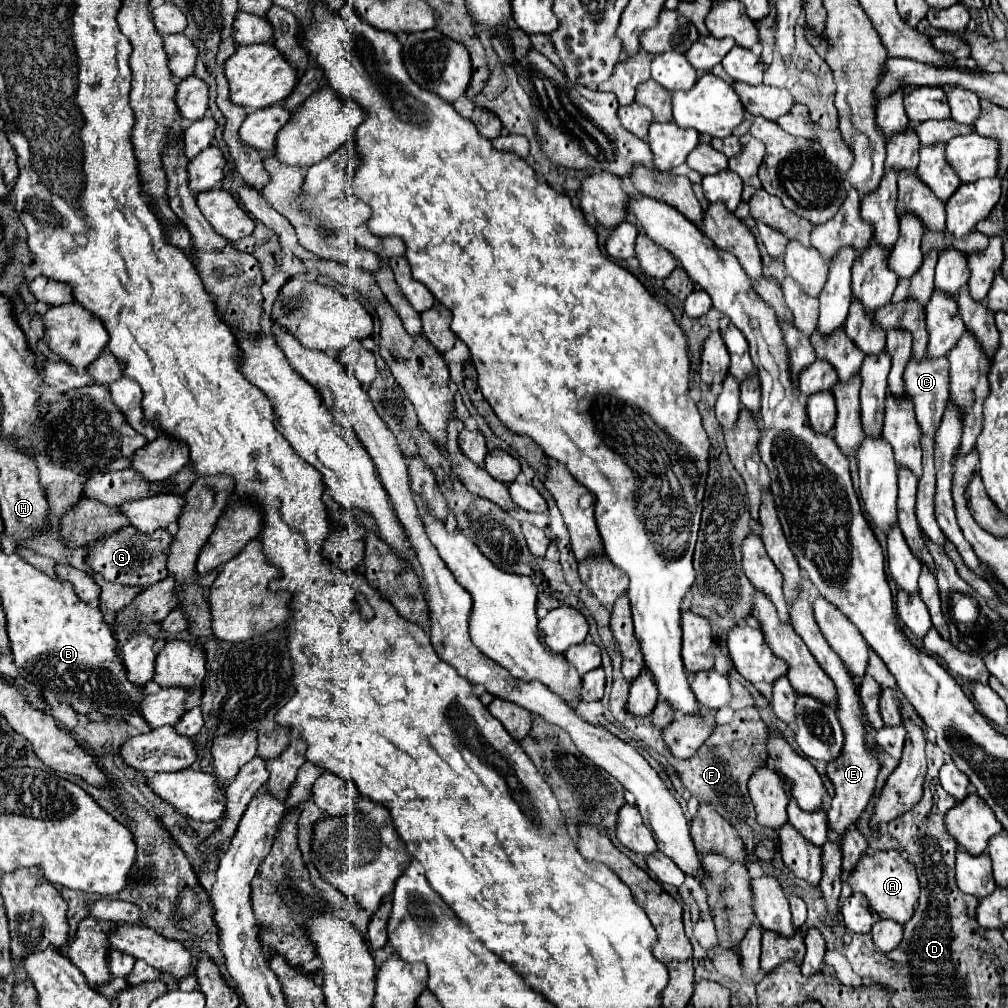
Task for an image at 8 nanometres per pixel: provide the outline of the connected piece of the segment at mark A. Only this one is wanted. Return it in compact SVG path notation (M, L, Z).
M899 851L863 853L863 861L855 865L855 873L851 873L847 881L853 891L863 893L869 899L871 907L881 919L891 919L901 925L911 919L915 903L919 899L919 879L915 867L907 859L903 859Z

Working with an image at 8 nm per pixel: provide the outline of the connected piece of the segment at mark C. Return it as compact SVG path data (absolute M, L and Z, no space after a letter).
M947 357L939 361L909 361L905 369L905 393L915 403L915 415L923 435L935 435L949 397Z

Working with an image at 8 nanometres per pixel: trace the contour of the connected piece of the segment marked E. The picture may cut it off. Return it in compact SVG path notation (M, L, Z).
M803 589L793 597L789 613L791 613L791 625L793 625L795 633L805 641L805 645L809 647L813 657L819 661L823 671L833 679L833 683L837 687L837 693L839 693L837 717L839 717L843 733L845 733L845 745L843 745L843 753L835 761L827 763L827 777L831 779L831 783L835 787L835 795L833 795L833 803L831 803L831 807L827 811L827 819L829 819L829 825L831 825L831 831L833 831L833 839L841 841L843 833L847 829L851 829L851 825L855 825L857 817L863 813L863 809L869 803L869 797L875 791L875 779L877 779L877 773L879 773L879 763L865 745L865 729L863 729L861 713L859 713L859 697L857 697L855 685L853 685L853 681L849 677L849 671L845 669L843 661L835 655L835 651L827 645L825 637L821 635L821 631L817 627L817 621L813 617L813 607L811 607L811 603L807 599L807 593Z

